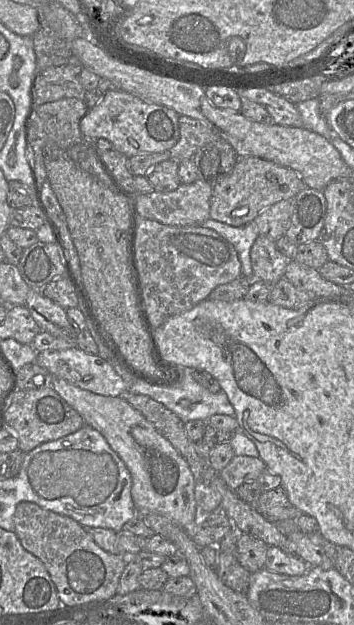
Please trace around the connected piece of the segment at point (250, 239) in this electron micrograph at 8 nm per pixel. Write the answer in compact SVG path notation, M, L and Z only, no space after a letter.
M209 218L204 221L201 226L214 230L234 246L241 262L241 276L248 278L251 281L254 280L250 251L259 235L254 220L245 225L234 227Z

